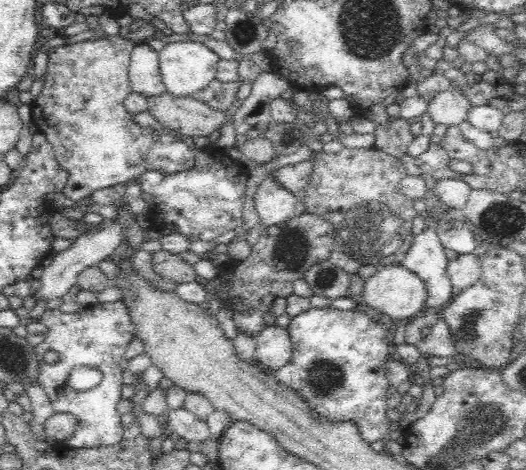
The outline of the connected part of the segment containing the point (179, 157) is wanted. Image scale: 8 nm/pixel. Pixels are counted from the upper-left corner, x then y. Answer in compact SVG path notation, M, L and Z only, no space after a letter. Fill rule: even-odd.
M102 36L72 46L56 47L47 55L49 64L46 82L41 96L31 106L31 126L40 132L52 146L56 161L69 175L62 194L68 200L81 201L93 192L122 182L131 183L147 170L159 170L172 174L194 167L195 157L191 148L177 140L171 132L158 134L136 124L133 116L125 109L124 101L132 96L129 80L129 62L138 42L116 36Z

